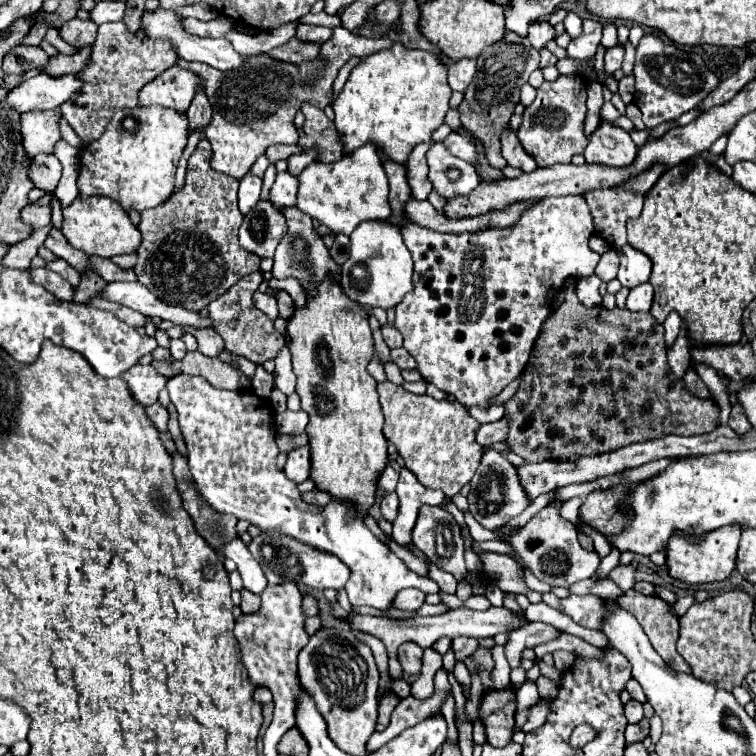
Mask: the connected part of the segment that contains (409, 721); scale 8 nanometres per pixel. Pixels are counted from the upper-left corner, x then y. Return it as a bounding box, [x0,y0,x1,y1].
[368,670,452,752]

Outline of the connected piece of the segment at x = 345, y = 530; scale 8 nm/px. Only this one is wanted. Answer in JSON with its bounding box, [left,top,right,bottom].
[166,374,440,610]

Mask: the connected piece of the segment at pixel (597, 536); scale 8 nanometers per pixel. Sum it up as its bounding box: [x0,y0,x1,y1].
[580,526,612,558]

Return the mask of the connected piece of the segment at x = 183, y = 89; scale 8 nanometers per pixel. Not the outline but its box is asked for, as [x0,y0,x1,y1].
[138,66,204,114]

